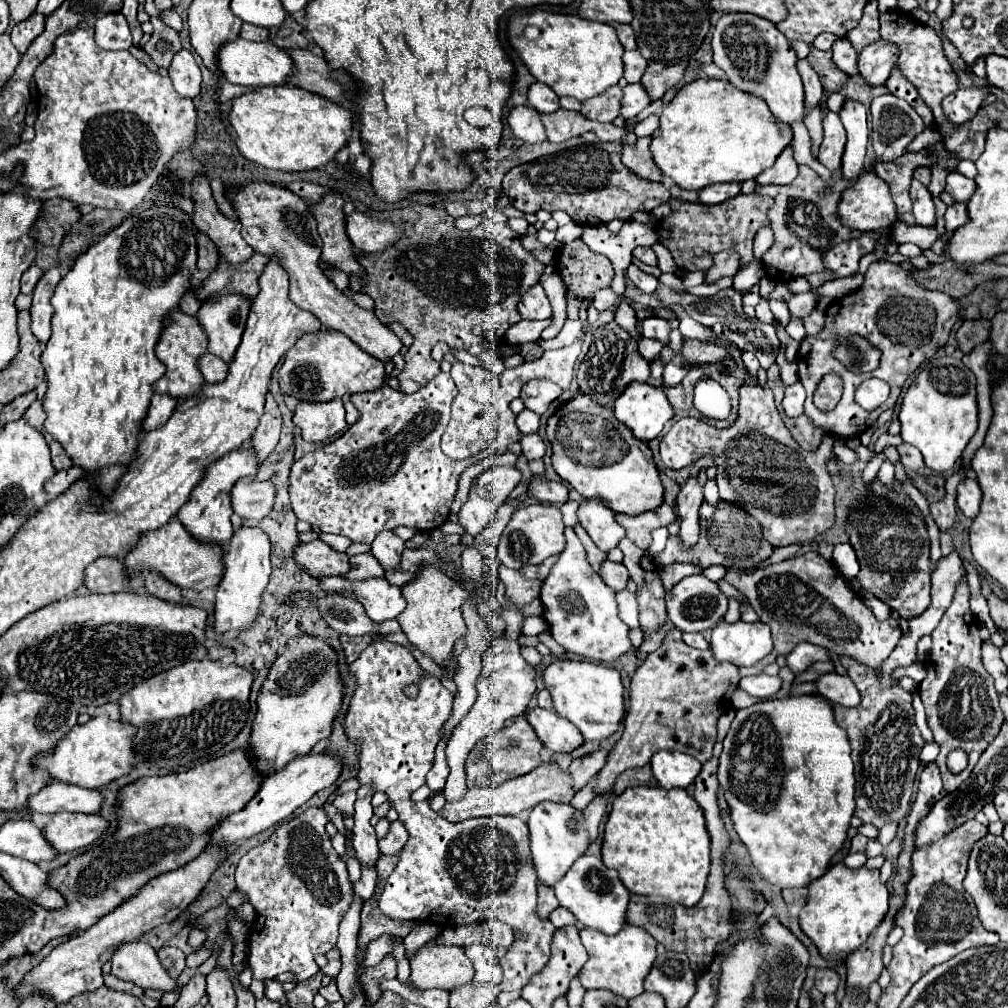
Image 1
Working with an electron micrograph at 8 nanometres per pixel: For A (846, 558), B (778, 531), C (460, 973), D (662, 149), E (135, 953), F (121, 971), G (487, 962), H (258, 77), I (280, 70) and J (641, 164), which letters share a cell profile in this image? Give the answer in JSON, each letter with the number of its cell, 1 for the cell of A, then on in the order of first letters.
{"A":1,"B":2,"C":3,"D":4,"E":5,"F":5,"G":6,"H":7,"I":7,"J":8}

